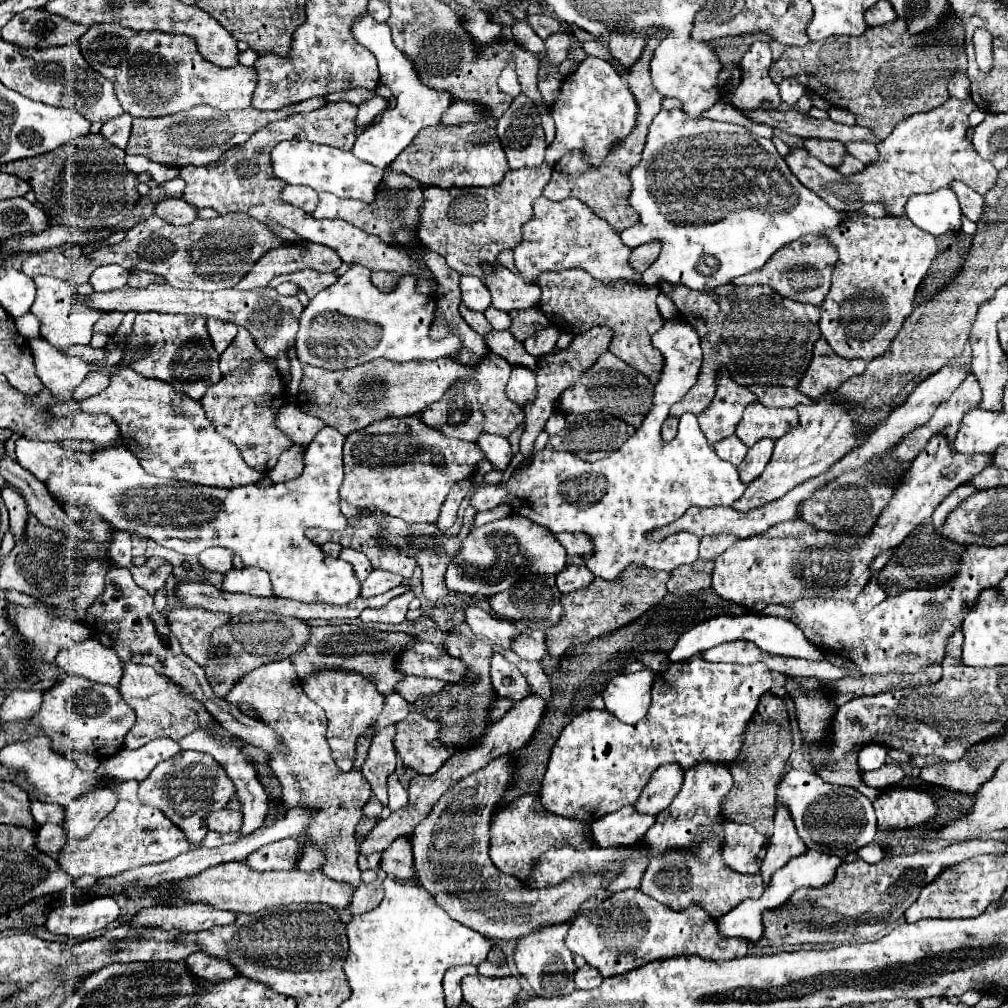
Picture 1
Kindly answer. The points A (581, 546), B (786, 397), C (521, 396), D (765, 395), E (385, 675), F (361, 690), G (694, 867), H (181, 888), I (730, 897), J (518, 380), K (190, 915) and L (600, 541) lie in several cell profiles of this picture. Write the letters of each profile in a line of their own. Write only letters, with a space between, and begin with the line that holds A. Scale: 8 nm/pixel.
A
B D
C J
E
F
G I
H
K
L

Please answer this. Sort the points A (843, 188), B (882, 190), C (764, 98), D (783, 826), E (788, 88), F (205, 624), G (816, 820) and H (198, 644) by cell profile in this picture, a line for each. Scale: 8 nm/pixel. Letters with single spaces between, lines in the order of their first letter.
A B
C
D
E
F H
G

